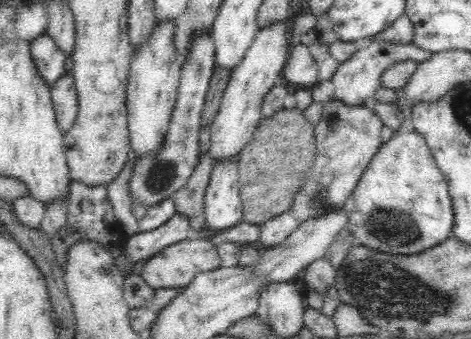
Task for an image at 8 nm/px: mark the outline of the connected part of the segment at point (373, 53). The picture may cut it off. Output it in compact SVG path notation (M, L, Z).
M367 40L360 45L354 55L351 55L345 63L339 65L336 73L329 80L334 86L333 99L350 108L368 106L372 102L377 89L381 87L380 79L390 65L398 61L406 61L406 59L414 59L420 64L427 61L430 56L431 53L416 47L412 43L404 45L396 43L394 45L393 43Z

